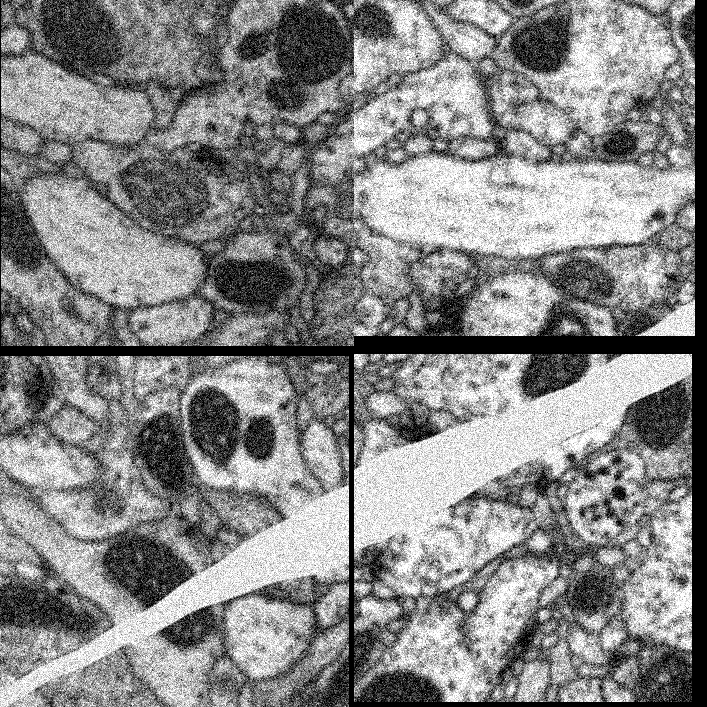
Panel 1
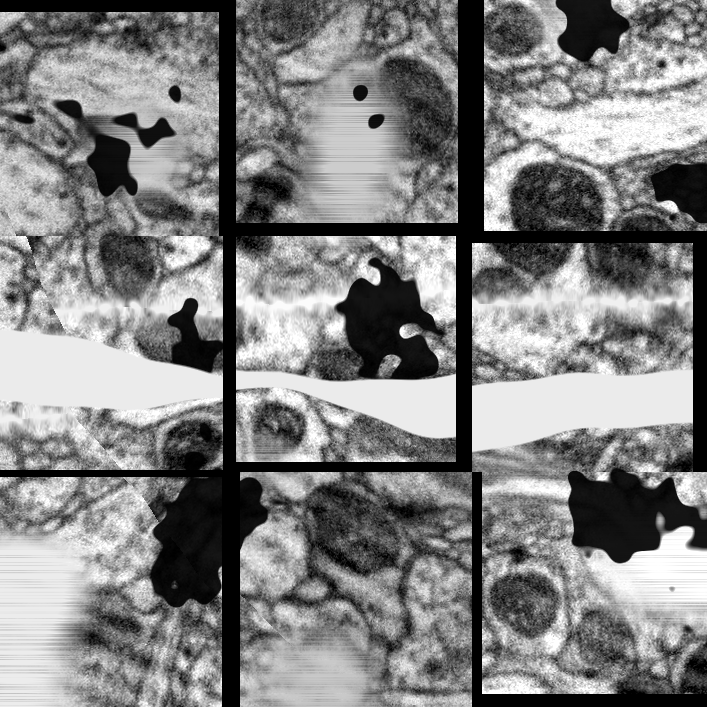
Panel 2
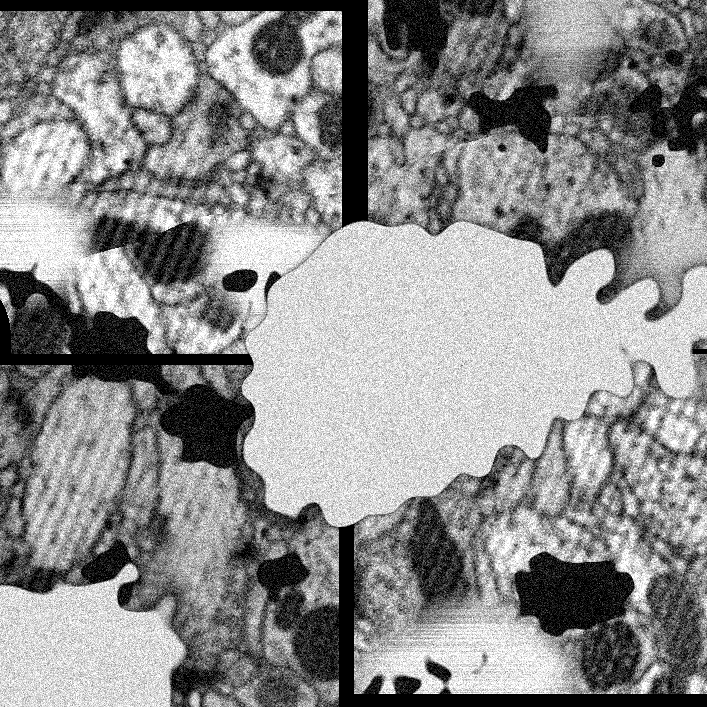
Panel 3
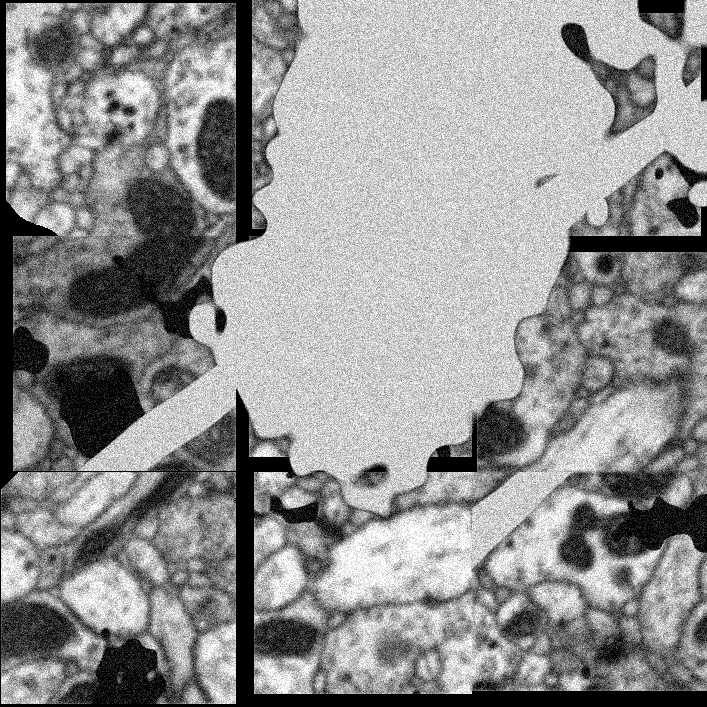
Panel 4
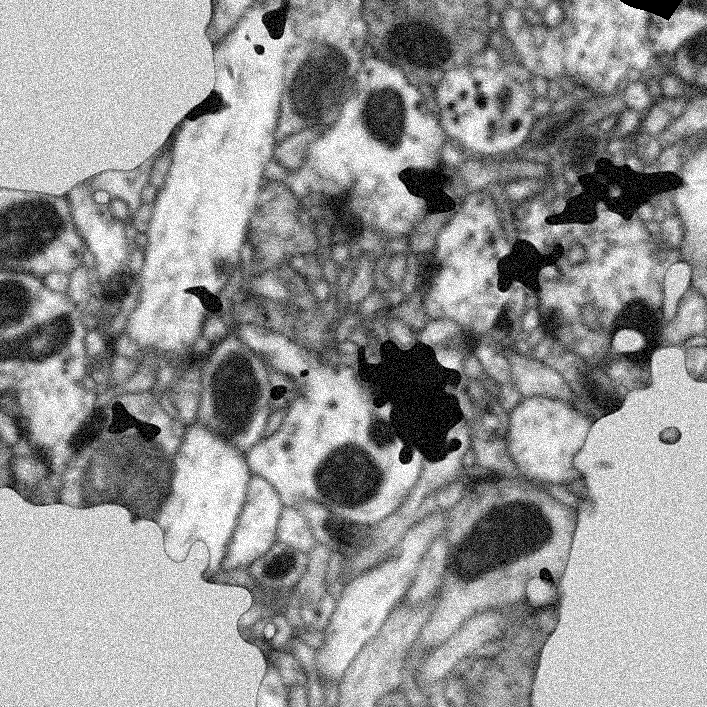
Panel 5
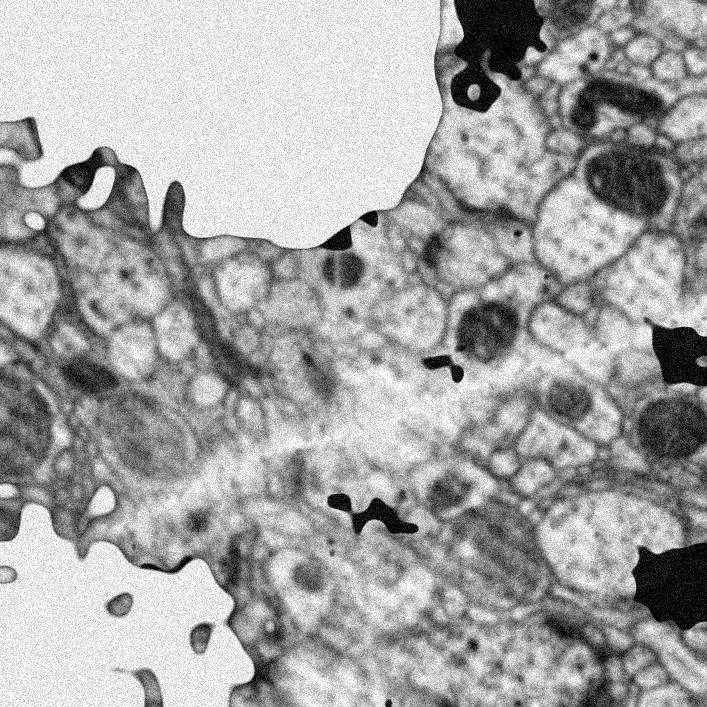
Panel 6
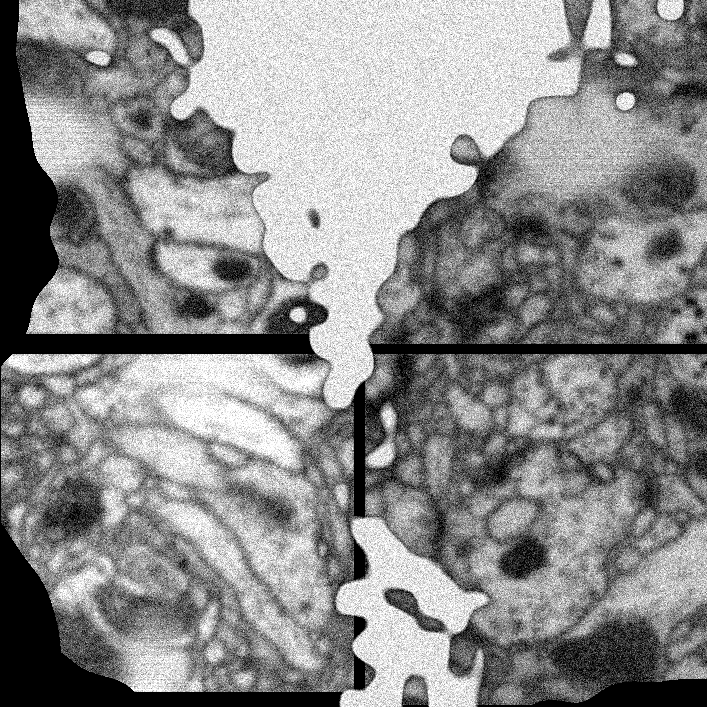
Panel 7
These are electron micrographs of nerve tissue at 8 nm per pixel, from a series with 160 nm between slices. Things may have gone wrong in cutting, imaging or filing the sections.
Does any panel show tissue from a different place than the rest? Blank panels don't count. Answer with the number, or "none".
6

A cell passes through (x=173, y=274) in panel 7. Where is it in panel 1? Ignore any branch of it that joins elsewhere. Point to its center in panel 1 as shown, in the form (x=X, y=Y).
(x=189, y=320)

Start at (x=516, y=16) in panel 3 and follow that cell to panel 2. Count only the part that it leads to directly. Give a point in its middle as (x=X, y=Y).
(x=256, y=161)

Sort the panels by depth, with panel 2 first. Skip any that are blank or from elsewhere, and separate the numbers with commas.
2, 3, 4, 1, 5, 7

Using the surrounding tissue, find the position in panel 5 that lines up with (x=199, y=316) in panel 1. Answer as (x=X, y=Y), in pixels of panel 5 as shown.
(x=256, y=476)

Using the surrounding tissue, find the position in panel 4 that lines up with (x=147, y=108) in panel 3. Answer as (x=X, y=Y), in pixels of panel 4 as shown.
(x=209, y=670)

